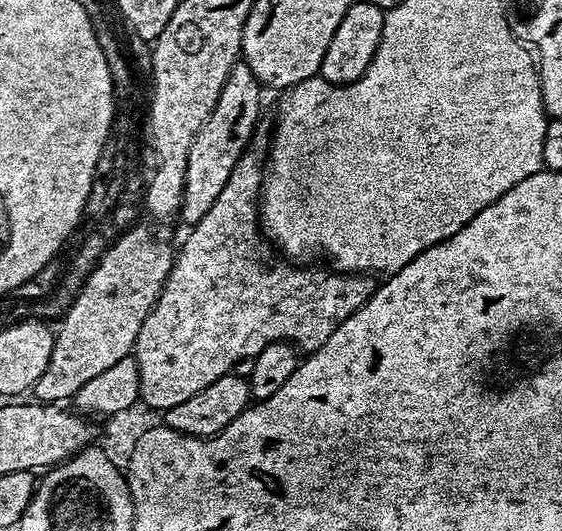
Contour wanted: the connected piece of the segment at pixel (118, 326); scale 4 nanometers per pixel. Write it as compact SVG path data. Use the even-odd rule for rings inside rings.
M142 225L131 226L112 245L106 247L104 256L98 259L94 271L87 276L82 291L61 319L62 327L57 327L48 368L44 368L44 376L36 380L32 391L33 397L39 403L62 404L65 403L65 398L66 401L73 399L74 394L80 392L80 388L84 388L88 380L92 380L92 376L100 376L100 372L112 368L116 360L131 357L140 326L144 324L148 312L152 312L152 308L158 303L158 297L162 295L166 278L174 267L176 257L172 246L170 250L168 243L157 242L153 232Z

